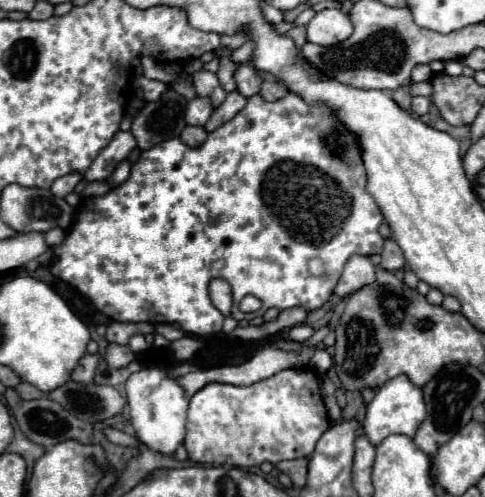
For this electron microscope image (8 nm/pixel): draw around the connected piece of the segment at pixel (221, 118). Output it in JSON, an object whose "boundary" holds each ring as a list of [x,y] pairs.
{"boundary":[[[231,91],[231,93],[227,95],[225,103],[223,103],[219,109],[215,109],[215,111],[213,111],[213,115],[211,115],[211,119],[207,121],[205,129],[207,129],[207,131],[217,129],[217,127],[219,127],[219,125],[223,125],[225,121],[229,121],[235,113],[239,113],[239,111],[243,109],[243,105],[245,105],[245,103],[247,103],[247,99],[245,99],[239,91]]]}

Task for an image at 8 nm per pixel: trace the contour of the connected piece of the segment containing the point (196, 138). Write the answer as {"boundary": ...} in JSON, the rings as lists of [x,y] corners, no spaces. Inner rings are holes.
{"boundary":[[[185,127],[183,133],[181,133],[181,141],[185,145],[191,145],[191,147],[203,145],[205,139],[207,139],[207,133],[205,133],[203,127]]]}

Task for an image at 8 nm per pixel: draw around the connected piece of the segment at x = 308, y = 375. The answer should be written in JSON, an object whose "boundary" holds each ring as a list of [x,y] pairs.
{"boundary":[[[283,369],[277,375],[259,383],[237,387],[211,383],[199,389],[189,399],[187,411],[187,437],[185,449],[189,459],[199,465],[231,465],[231,467],[257,467],[263,461],[279,463],[283,459],[311,457],[319,437],[329,429],[325,405],[319,397],[319,383],[311,369]]]}

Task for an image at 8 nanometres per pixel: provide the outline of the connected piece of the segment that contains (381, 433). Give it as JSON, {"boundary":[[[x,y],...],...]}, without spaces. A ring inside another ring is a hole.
{"boundary":[[[399,375],[399,377],[387,381],[383,387],[377,389],[373,401],[367,405],[363,431],[365,431],[365,437],[371,441],[371,445],[377,447],[385,437],[395,435],[395,433],[413,437],[423,419],[425,419],[423,391],[419,387],[415,387],[405,375]]]}

